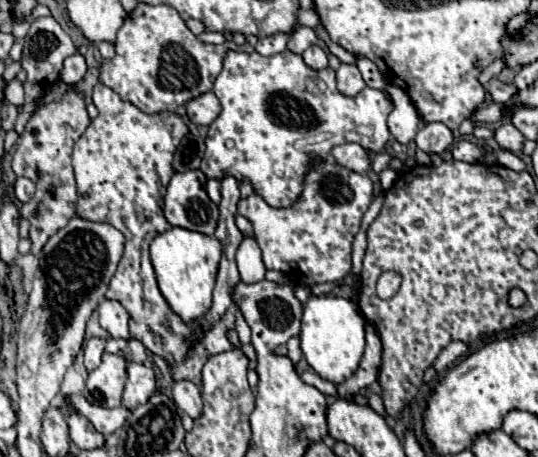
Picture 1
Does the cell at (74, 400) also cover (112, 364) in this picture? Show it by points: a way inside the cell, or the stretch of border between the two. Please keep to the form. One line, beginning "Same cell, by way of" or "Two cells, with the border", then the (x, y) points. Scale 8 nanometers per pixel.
Two cells, with the border (83, 396), (84, 399), (87, 400), (87, 402), (90, 402), (95, 406), (103, 406), (103, 408), (113, 409), (118, 408), (122, 405)

